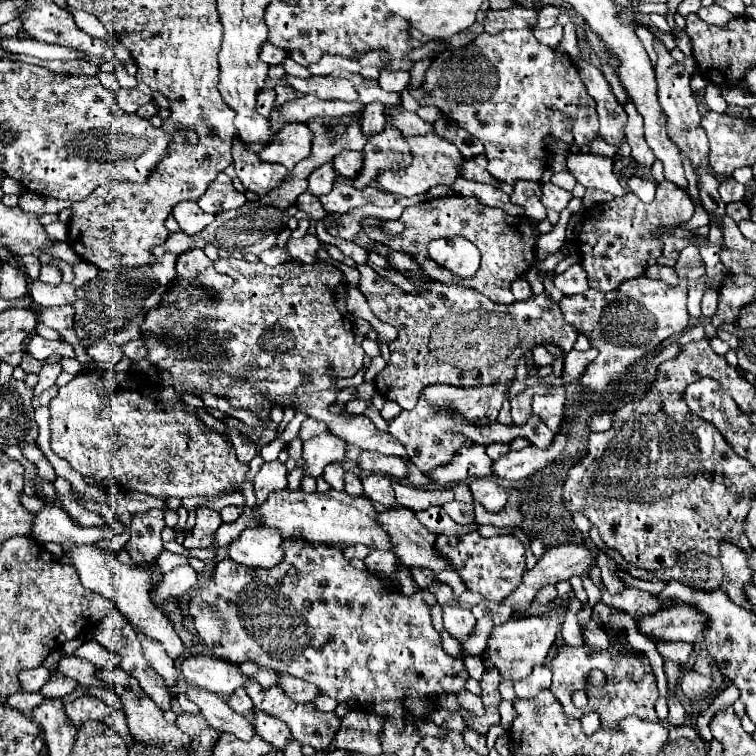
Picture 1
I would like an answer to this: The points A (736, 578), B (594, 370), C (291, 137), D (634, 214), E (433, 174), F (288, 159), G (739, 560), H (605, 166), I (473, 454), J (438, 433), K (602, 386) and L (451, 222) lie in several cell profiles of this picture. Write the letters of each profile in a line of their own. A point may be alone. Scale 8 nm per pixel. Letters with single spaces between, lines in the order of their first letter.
A G
B K
C F
D
E
H
I
J
L

